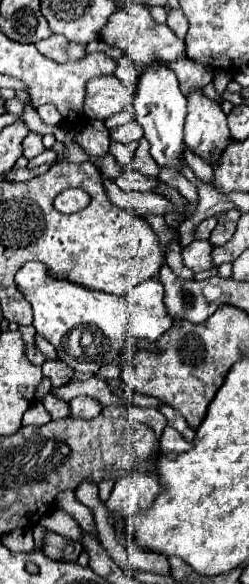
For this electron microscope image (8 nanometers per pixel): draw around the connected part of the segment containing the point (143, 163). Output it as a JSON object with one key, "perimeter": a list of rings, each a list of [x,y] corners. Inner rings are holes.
{"perimeter":[[[145,138],[139,142],[139,148],[137,148],[137,152],[135,152],[135,158],[133,158],[133,162],[131,162],[131,168],[143,172],[145,176],[147,176],[147,174],[149,174],[149,176],[157,176],[157,164],[155,164],[155,160],[153,160],[151,154],[149,154],[149,142],[147,142]]]}

